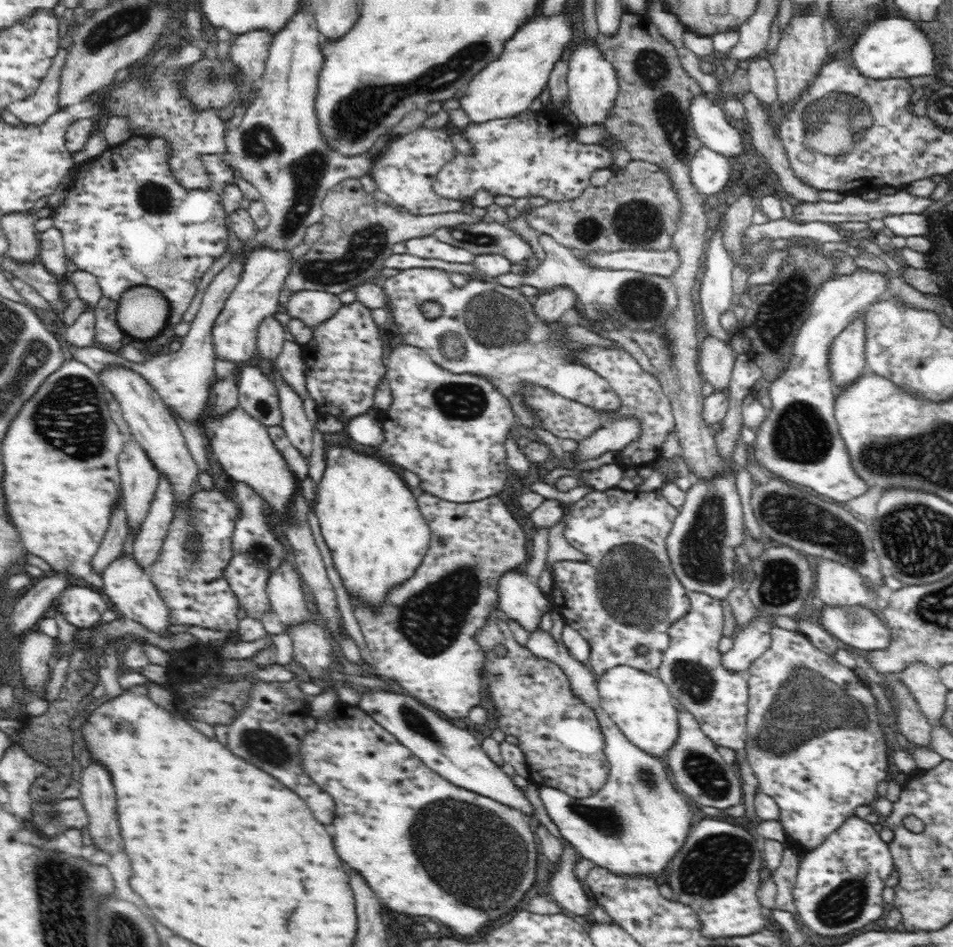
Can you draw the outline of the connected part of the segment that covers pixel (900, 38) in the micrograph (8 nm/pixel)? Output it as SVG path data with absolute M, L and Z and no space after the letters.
M884 18L870 22L858 35L857 42L851 44L850 62L858 73L870 80L907 79L922 74L935 74L934 54L930 44L924 38L924 32L916 30L912 22L906 22L904 18Z

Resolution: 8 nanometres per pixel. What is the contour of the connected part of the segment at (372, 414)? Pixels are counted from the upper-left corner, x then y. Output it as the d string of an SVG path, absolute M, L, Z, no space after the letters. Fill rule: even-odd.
M372 408L366 414L360 414L360 416L348 419L344 421L343 430L354 442L375 447L383 439L383 430L377 413L377 410Z

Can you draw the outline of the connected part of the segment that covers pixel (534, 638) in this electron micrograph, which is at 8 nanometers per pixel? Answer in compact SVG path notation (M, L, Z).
M538 626L530 632L525 646L530 649L531 654L557 664L568 677L573 695L578 700L584 701L590 709L593 709L605 738L605 753L607 754L608 766L611 768L607 784L595 796L586 799L573 798L556 788L539 787L538 794L548 816L560 831L561 838L566 838L568 842L572 842L574 848L584 858L594 860L596 864L610 870L611 874L660 876L669 867L668 862L680 851L684 840L686 840L686 834L690 830L690 824L695 823L695 820L692 822L692 816L690 816L690 812L694 812L694 809L688 808L686 800L682 798L684 794L678 794L678 790L674 790L676 786L672 786L673 782L668 780L668 769L664 768L660 758L652 758L651 754L635 747L626 738L626 735L622 734L622 730L610 718L610 715L602 710L602 706L599 704L598 685L596 685L598 676L586 666L585 662L576 659L572 652L568 651L568 647L562 642L562 639L556 640L552 632Z

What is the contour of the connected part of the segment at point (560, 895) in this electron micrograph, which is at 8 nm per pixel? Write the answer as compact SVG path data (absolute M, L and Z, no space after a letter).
M560 838L560 842L562 842L563 854L558 862L557 871L550 880L550 894L560 907L589 918L589 897L586 896L585 886L574 873L574 862L578 861L578 852L570 848L570 844L566 844L565 840Z

